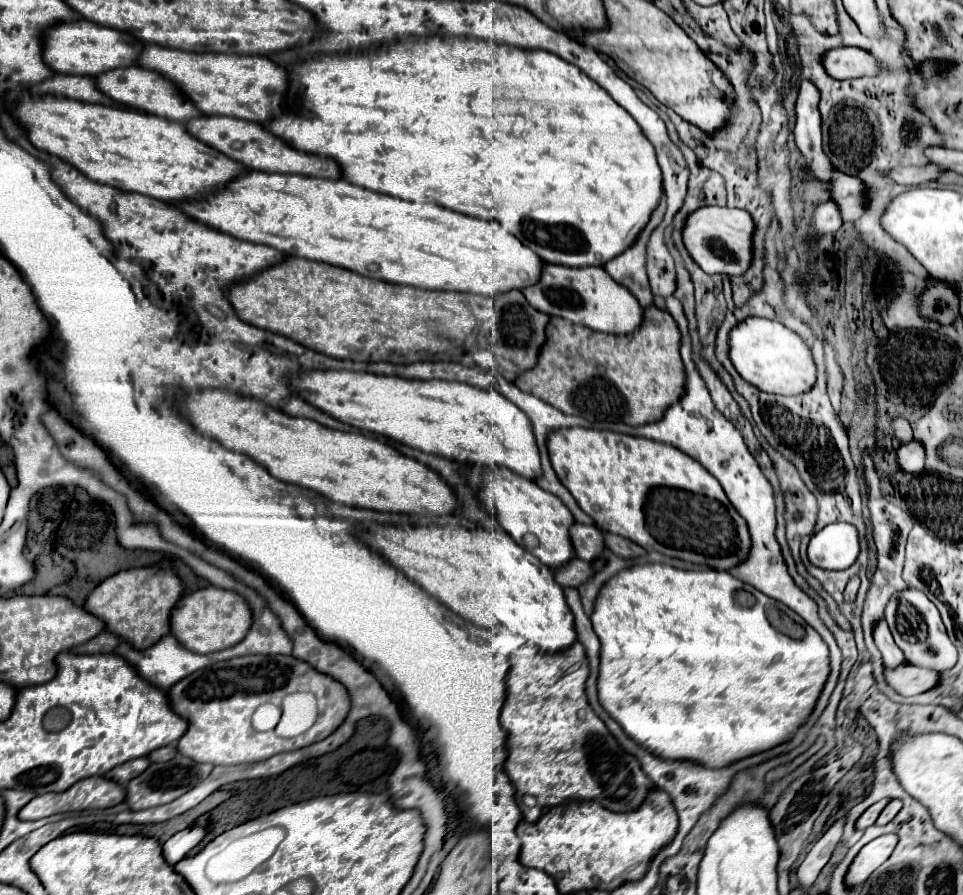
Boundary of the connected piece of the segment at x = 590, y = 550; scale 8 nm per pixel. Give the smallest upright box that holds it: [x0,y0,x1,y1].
[570,523,604,561]

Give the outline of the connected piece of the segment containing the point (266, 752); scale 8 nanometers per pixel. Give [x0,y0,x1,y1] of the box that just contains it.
[168,655,350,765]

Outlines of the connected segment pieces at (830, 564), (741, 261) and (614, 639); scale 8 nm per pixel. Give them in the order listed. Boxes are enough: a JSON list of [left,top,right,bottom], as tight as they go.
[[808,523,858,571],[682,205,754,275],[590,563,830,767]]

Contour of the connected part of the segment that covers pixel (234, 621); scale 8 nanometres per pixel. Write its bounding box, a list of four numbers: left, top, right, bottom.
[170,587,252,655]

